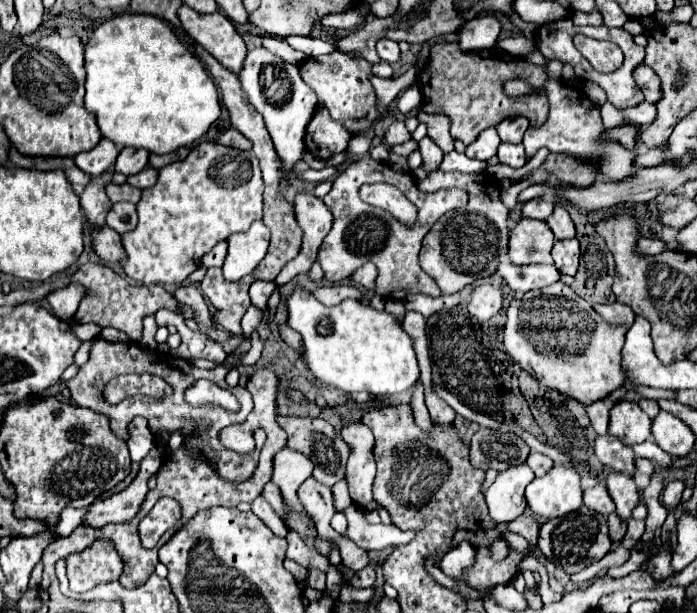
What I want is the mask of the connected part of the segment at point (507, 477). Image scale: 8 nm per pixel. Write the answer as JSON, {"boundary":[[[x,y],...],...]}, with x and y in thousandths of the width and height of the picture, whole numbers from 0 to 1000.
{"boundary":[[[755,757],[714,770],[714,780],[697,803],[697,822],[709,852],[726,855],[749,842],[755,829],[752,796],[763,780],[766,770]]]}

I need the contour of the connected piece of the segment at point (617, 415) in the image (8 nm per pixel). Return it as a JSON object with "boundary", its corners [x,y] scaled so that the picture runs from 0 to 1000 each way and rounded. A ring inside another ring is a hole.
{"boundary":[[[890,653],[875,669],[872,708],[884,711],[898,728],[910,728],[933,711],[933,688],[935,685],[918,669],[912,656]]]}

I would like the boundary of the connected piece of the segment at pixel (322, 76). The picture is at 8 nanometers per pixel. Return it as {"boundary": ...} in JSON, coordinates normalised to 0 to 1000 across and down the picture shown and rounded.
{"boundary":[[[478,85],[456,93],[451,103],[438,101],[430,108],[430,121],[442,140],[451,144],[456,153],[456,166],[465,170],[473,183],[473,189],[505,219],[516,222],[525,212],[537,209],[542,199],[562,192],[560,176],[554,183],[545,183],[542,173],[542,157],[537,140],[531,137],[534,121],[534,104],[522,96],[505,96],[498,88]]]}

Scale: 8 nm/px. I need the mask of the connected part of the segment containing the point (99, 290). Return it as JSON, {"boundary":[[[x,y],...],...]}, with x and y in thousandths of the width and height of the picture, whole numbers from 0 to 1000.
{"boundary":[[[126,427],[121,431],[103,454],[100,460],[112,460],[121,467],[123,483],[118,486],[112,509],[106,512],[106,522],[115,529],[126,529],[135,525],[141,532],[164,532],[175,542],[181,542],[187,551],[201,551],[201,538],[204,538],[204,522],[207,515],[224,512],[230,502],[241,502],[253,512],[261,512],[264,502],[255,496],[255,489],[238,476],[230,463],[212,463],[212,467],[189,467],[181,463],[181,454],[169,450],[161,437],[149,434],[149,431],[135,431]]]}

